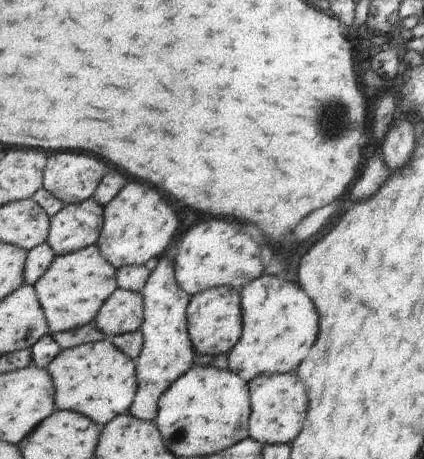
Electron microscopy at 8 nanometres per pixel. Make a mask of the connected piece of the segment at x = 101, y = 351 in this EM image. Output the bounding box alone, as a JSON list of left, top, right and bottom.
[47,341,139,427]

